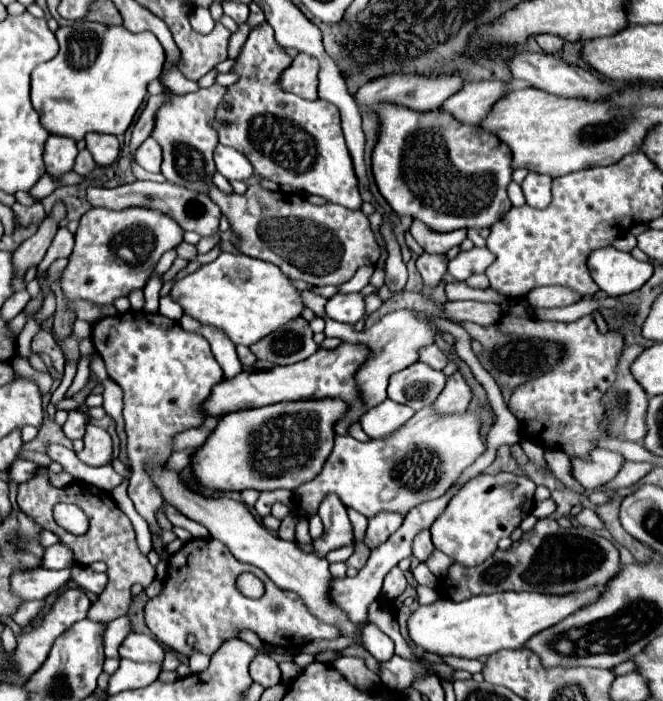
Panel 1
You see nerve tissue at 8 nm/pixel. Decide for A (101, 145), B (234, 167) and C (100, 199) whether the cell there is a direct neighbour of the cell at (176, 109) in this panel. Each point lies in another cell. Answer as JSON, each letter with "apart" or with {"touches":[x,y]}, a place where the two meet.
{"A":"apart","B":{"touches":[213,158]},"C":{"touches":[186,187]}}

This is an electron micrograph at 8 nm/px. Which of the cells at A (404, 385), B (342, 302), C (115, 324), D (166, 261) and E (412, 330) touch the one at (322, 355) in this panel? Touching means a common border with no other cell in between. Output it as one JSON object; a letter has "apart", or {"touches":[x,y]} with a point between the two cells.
{"A":"apart","B":"apart","C":{"touches":[211,389]},"D":"apart","E":{"touches":[358,369]}}

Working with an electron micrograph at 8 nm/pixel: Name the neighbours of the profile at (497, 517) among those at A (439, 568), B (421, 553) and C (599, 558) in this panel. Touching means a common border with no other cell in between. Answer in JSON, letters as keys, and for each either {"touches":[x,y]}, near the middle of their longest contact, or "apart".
{"A":{"touches":[445,554]},"B":{"touches":[431,539]},"C":{"touches":[476,565]}}

